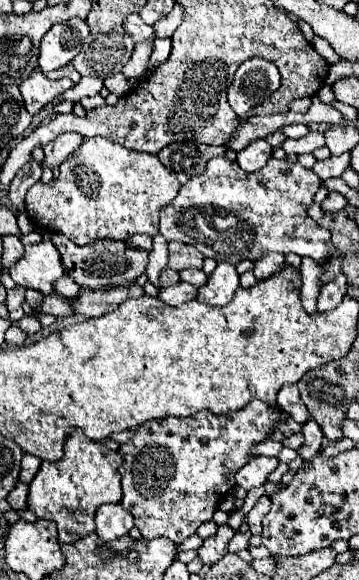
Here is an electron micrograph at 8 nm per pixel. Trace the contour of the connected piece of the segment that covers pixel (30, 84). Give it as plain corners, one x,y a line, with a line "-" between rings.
35,70
27,80
21,82
19,90
21,90
27,112
35,114
35,112
39,112
41,106
45,106
47,102
53,102
57,96
67,92
71,86
73,86
73,82
69,78
49,80
39,70

